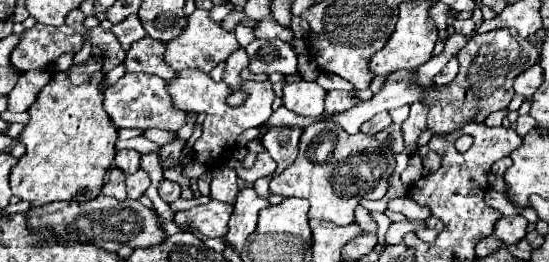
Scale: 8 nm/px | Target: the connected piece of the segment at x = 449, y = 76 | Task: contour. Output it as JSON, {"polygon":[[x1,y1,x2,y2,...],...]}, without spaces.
{"polygon":[[451,58,449,62,447,62,447,66,435,76,435,80,433,80,433,84,435,86,443,86,443,84,449,84,449,82,453,82,455,80,455,76,457,76,457,70,459,70,459,64,457,64,457,58]]}

